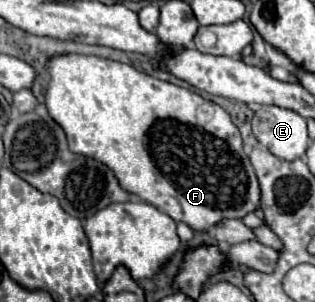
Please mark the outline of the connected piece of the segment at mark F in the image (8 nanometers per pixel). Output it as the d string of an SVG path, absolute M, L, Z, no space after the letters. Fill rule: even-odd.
M60 55L60 57L54 57L54 59L48 61L48 69L50 69L50 83L48 83L48 89L46 89L46 107L48 107L50 117L54 121L58 121L58 125L64 129L64 133L68 137L70 151L72 153L82 153L86 157L94 157L96 161L102 161L118 177L118 183L122 185L124 191L136 195L140 201L146 201L146 203L158 207L160 211L170 215L174 221L186 223L192 231L208 231L214 225L218 225L222 219L244 219L248 213L254 213L256 209L260 209L260 185L258 185L256 173L250 165L250 159L242 149L240 131L232 123L230 115L222 107L218 107L216 103L206 101L200 95L196 95L196 93L192 93L184 87L166 83L166 81L150 77L142 71L136 71L132 65L102 59L102 57L94 57L94 55Z

